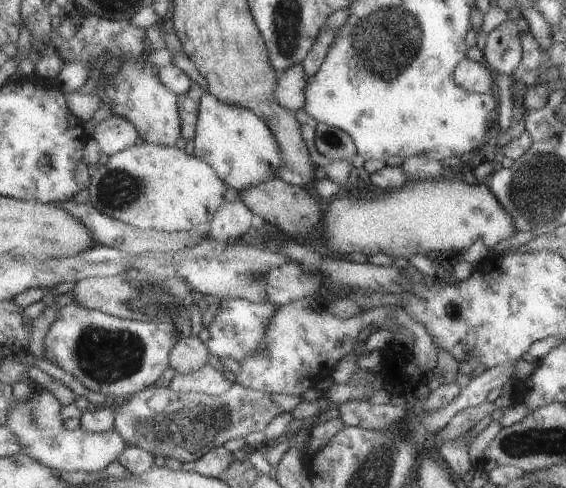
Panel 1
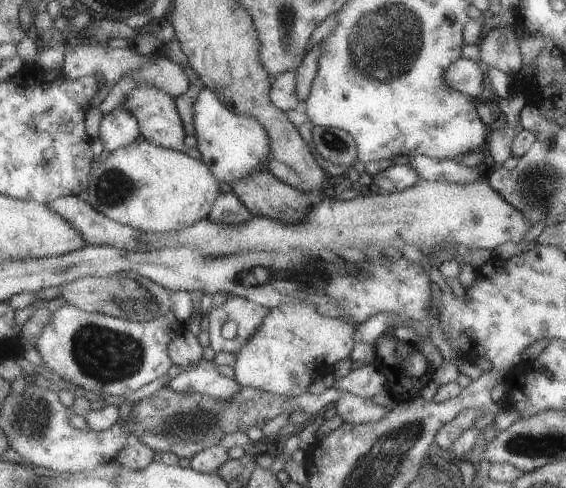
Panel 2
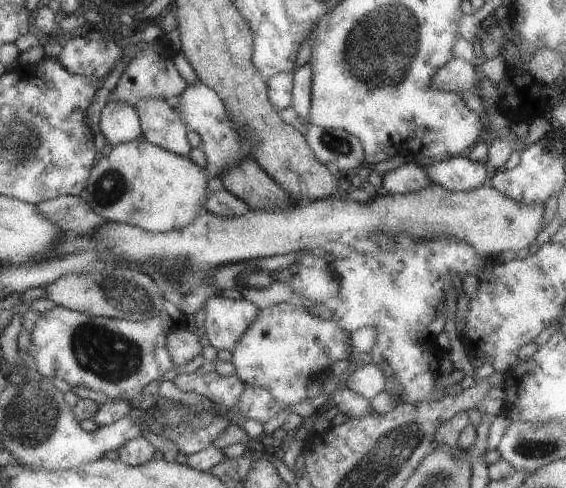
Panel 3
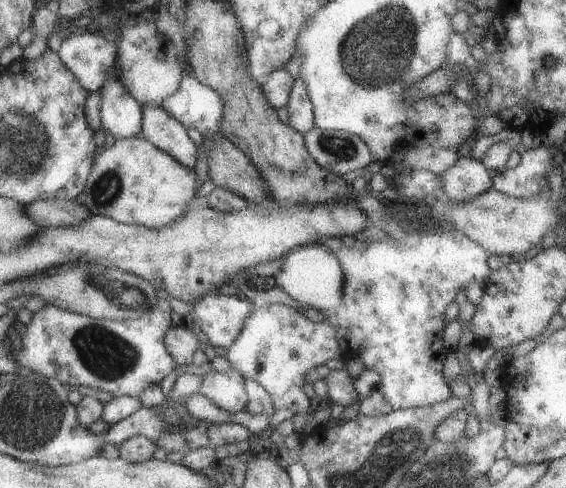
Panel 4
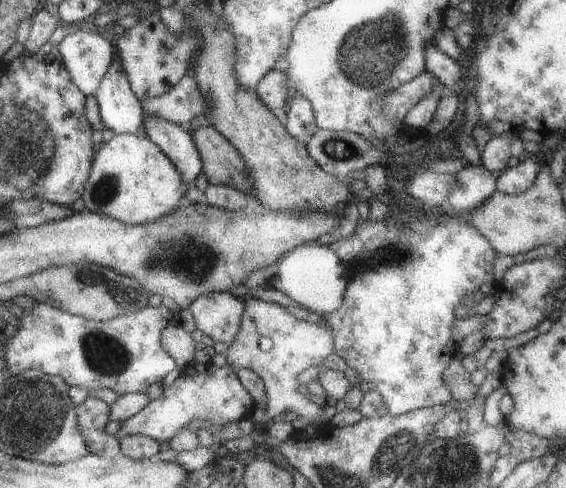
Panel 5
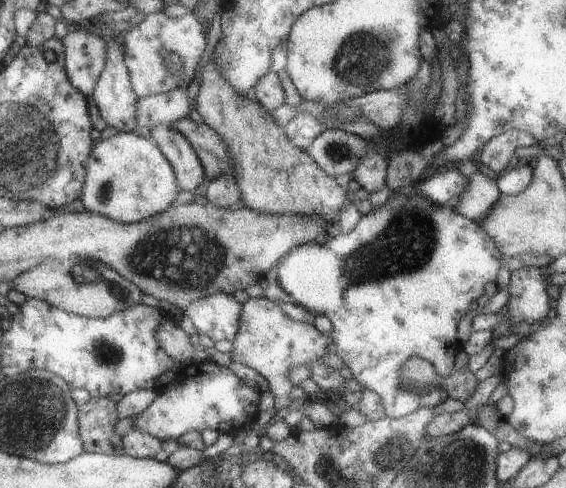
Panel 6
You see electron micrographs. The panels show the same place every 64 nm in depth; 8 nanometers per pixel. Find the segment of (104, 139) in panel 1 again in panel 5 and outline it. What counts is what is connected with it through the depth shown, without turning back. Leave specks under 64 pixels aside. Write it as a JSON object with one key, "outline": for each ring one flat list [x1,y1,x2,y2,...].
{"outline":[[119,54,113,56,113,62,93,98,99,104,105,126,115,134,137,134,145,128,143,100,133,92]]}

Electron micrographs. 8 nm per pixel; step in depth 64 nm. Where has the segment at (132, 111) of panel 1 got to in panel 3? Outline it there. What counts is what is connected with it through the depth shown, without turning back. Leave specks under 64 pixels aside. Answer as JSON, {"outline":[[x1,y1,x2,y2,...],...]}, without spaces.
{"outline":[[141,100,137,102,141,112,143,138,167,152,191,160,191,142,187,138,189,128,185,120,165,100]]}

